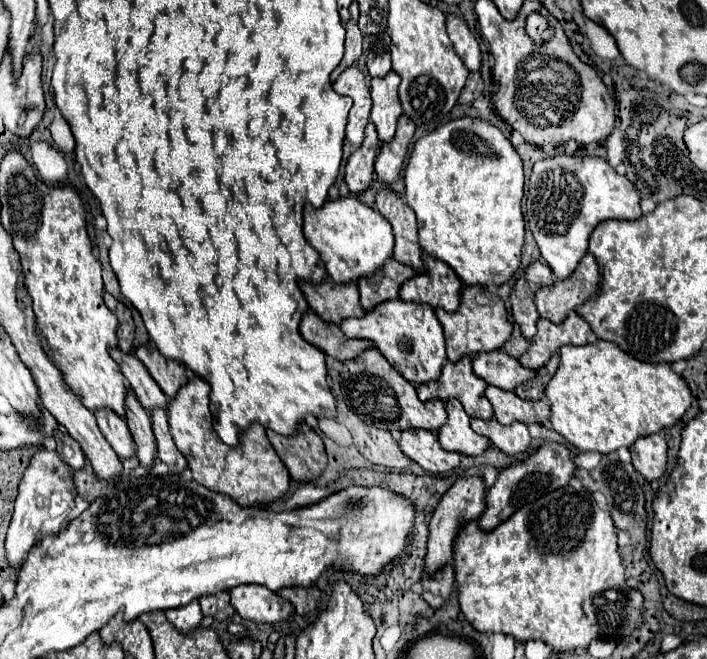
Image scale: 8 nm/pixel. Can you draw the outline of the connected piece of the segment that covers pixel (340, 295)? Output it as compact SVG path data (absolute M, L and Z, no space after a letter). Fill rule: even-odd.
M299 280L299 288L305 294L309 308L313 308L323 320L339 324L341 320L355 316L361 318L365 310L359 304L357 284L335 284L333 280L323 280L319 284Z

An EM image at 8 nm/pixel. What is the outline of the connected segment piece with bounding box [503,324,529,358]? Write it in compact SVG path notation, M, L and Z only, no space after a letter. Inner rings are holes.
M513 324L513 332L511 332L511 338L503 344L503 350L509 354L509 356L513 356L513 358L519 358L525 350L527 350L527 344L529 344L529 340L525 340L523 336L521 336L521 330L519 330L519 326L517 324Z

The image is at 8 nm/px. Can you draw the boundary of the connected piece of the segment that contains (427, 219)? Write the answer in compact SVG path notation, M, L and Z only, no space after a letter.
M457 118L421 136L405 166L405 202L417 216L419 246L445 262L463 284L503 284L511 280L521 262L525 224L521 214L523 162L499 128L485 120Z

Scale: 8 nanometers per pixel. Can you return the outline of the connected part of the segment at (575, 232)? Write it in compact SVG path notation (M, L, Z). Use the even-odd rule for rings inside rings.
M553 156L533 164L529 176L529 194L525 214L529 230L541 256L557 280L565 280L587 254L587 240L593 228L603 220L637 220L641 216L639 194L635 186L603 158Z

